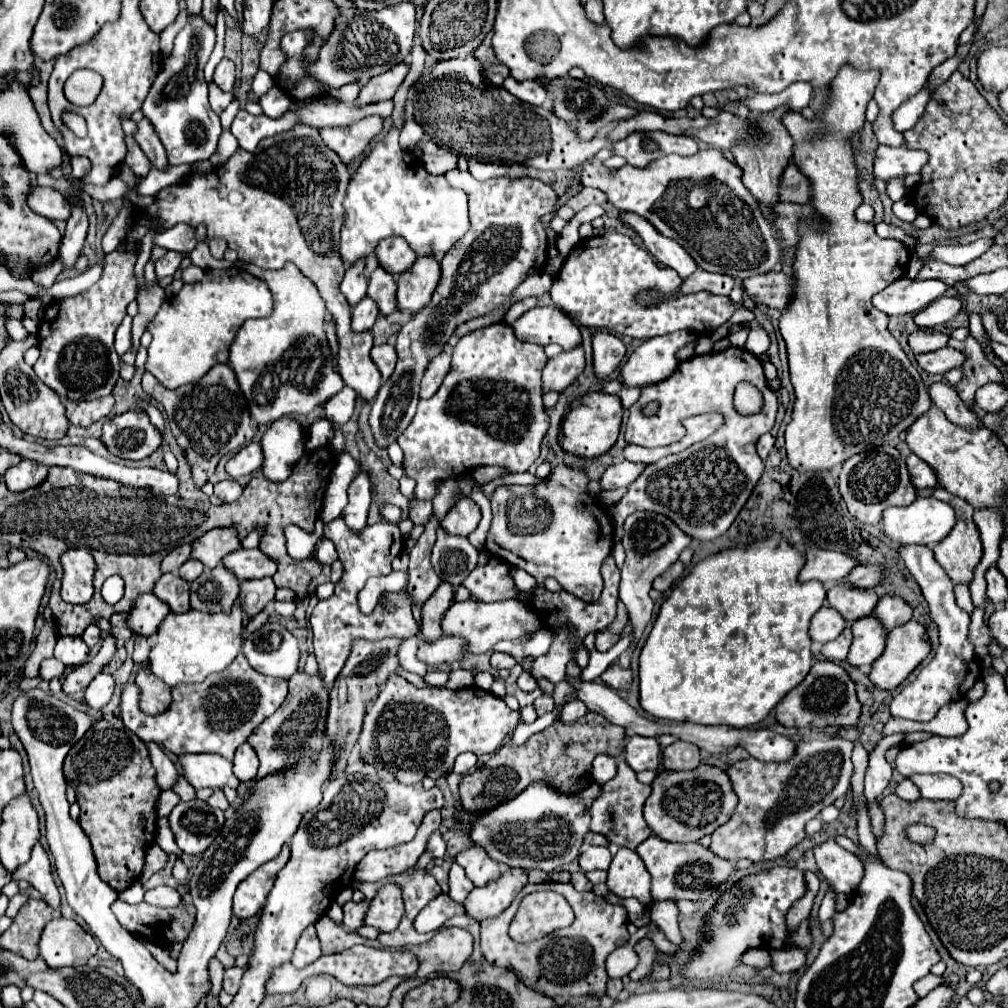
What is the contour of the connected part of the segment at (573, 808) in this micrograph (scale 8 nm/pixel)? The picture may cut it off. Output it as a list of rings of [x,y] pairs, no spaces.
[[[533,783],[509,803],[481,815],[471,825],[471,839],[483,847],[495,861],[509,867],[555,871],[577,859],[583,849],[583,835],[589,831],[589,807],[601,793],[601,785],[593,783],[579,795],[563,795],[545,783]]]

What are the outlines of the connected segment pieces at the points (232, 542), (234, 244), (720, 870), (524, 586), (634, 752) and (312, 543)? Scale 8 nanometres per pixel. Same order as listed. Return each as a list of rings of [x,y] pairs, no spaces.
[[[215,529],[193,541],[193,559],[199,559],[205,567],[213,569],[227,553],[237,551],[241,541],[233,529]]]
[[[295,125],[291,131],[263,139],[255,153],[237,149],[229,161],[217,167],[209,175],[189,175],[179,185],[165,187],[157,193],[157,201],[147,207],[147,215],[159,215],[165,227],[173,227],[177,223],[189,223],[197,227],[199,223],[207,225],[207,237],[221,237],[227,241],[229,249],[239,253],[241,261],[255,263],[261,269],[281,269],[285,261],[293,261],[299,271],[311,279],[311,283],[319,289],[321,297],[327,303],[327,311],[333,317],[335,333],[339,341],[339,373],[345,385],[355,389],[363,399],[371,401],[379,389],[381,375],[377,365],[371,359],[373,335],[371,331],[353,331],[351,329],[351,307],[339,291],[339,283],[345,273],[345,263],[341,263],[341,255],[337,255],[337,243],[341,241],[339,231],[343,225],[343,199],[349,185],[349,171],[347,165],[339,159],[335,151],[331,151],[319,137],[315,127],[309,125]]]
[[[651,835],[649,839],[645,839],[637,847],[637,855],[643,859],[643,863],[651,875],[651,905],[649,905],[649,909],[661,901],[677,901],[677,899],[705,901],[707,897],[711,897],[711,891],[717,889],[719,883],[729,879],[731,873],[735,873],[739,869],[733,861],[727,861],[727,859],[721,859],[719,855],[713,855],[713,851],[705,849],[701,843],[669,843],[657,835]]]
[[[509,567],[511,575],[513,575],[513,581],[517,587],[521,587],[521,591],[527,591],[531,587],[537,585],[537,581],[533,579],[533,575],[529,575],[527,571],[521,571],[521,569],[515,569],[515,567]]]
[[[633,735],[625,747],[625,761],[633,771],[657,769],[659,765],[659,743],[657,739]]]
[[[320,518],[316,521],[313,533],[308,533],[296,525],[286,527],[284,533],[289,556],[297,560],[312,557],[317,541],[323,536],[323,528],[324,524]]]

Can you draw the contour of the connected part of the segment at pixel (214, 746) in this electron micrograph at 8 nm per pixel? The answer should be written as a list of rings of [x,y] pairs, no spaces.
[[[241,653],[225,671],[221,671],[217,675],[209,675],[209,679],[205,679],[205,683],[179,683],[177,687],[173,687],[171,695],[173,695],[173,701],[165,713],[145,715],[137,707],[137,685],[127,683],[121,693],[121,713],[119,713],[123,725],[129,731],[133,731],[143,743],[163,745],[165,749],[173,751],[175,755],[181,755],[181,753],[219,753],[225,759],[233,761],[235,749],[249,739],[249,735],[253,733],[253,727],[261,725],[269,715],[273,715],[273,711],[277,711],[281,707],[281,703],[287,697],[287,681],[275,679],[275,677],[265,677],[265,675],[257,673],[247,663],[245,655]]]

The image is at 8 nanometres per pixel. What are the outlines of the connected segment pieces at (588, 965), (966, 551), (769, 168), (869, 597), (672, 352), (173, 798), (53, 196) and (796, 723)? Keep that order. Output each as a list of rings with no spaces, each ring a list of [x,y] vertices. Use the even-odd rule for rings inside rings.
[[[553,881],[543,883],[543,885],[529,883],[527,887],[523,887],[523,891],[515,897],[515,901],[509,905],[505,913],[493,919],[481,921],[481,951],[491,965],[513,969],[515,975],[529,989],[551,997],[557,1005],[565,1005],[569,999],[583,997],[583,995],[595,995],[601,999],[607,987],[605,959],[611,951],[615,951],[617,947],[629,941],[625,919],[629,923],[629,915],[623,907],[611,905],[609,901],[595,895],[593,891],[579,893],[569,883],[567,885],[553,883]],[[533,891],[557,891],[565,895],[567,903],[573,907],[575,921],[571,923],[571,927],[555,931],[553,935],[539,939],[537,943],[517,943],[509,939],[509,926],[515,917],[521,899]]]
[[[937,489],[933,493],[933,497],[937,499],[943,499],[947,501],[953,509],[955,509],[955,515],[957,515],[957,523],[955,527],[951,529],[951,533],[935,545],[933,553],[935,553],[935,559],[937,563],[945,569],[945,573],[949,575],[949,579],[953,583],[965,583],[969,585],[973,581],[973,573],[975,573],[975,567],[979,565],[981,557],[983,557],[983,547],[981,547],[981,539],[979,539],[979,531],[977,531],[977,525],[973,523],[973,507],[969,503],[965,503],[961,497],[945,491],[945,489]]]
[[[781,105],[773,111],[767,113],[759,113],[753,123],[761,123],[761,127],[765,127],[765,131],[769,131],[769,143],[761,143],[761,147],[733,147],[733,159],[737,163],[737,167],[741,167],[743,171],[743,185],[751,191],[751,195],[761,203],[763,211],[767,213],[767,209],[777,203],[777,189],[779,189],[779,177],[783,173],[783,169],[787,167],[787,161],[793,153],[793,139],[789,135],[789,131],[785,129],[785,125],[781,123],[783,115],[789,113],[791,107],[789,105]]]
[[[841,579],[827,591],[827,599],[829,599],[829,605],[843,615],[845,621],[857,621],[873,613],[873,607],[877,605],[879,595],[875,593],[875,589],[849,587],[849,583]]]
[[[675,331],[673,335],[643,341],[621,367],[623,383],[637,387],[667,379],[677,371],[677,351],[695,339],[697,335],[691,331]]]
[[[163,791],[161,793],[161,797],[159,797],[159,801],[157,801],[157,805],[159,805],[159,815],[169,815],[169,811],[179,803],[181,799],[179,799],[179,795],[175,793],[175,791]]]
[[[31,187],[29,193],[27,193],[27,203],[29,203],[29,209],[47,217],[47,219],[67,219],[69,213],[71,213],[71,207],[69,207],[69,201],[55,189],[49,189],[49,187]]]
[[[817,661],[807,679],[803,679],[785,699],[777,705],[777,721],[785,727],[825,727],[825,725],[835,725],[835,727],[849,727],[855,725],[861,715],[861,703],[855,695],[855,683],[851,681],[849,673],[833,663],[833,661]]]

